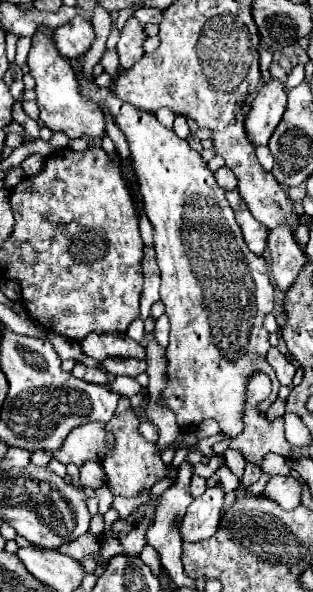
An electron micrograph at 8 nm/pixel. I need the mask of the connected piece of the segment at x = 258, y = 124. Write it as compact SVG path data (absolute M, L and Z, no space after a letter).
M272 80L262 86L258 96L254 98L250 112L244 120L246 138L252 146L266 146L274 128L280 124L282 114L286 108L286 96L284 96L284 84L278 80Z

